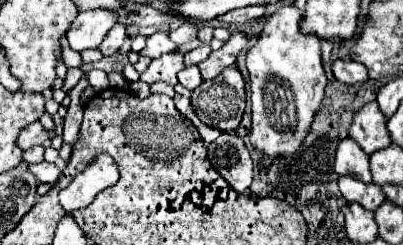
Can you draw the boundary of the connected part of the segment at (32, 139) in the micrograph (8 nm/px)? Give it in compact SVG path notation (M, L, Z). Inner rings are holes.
M37 121L37 123L27 125L27 127L21 131L21 135L19 135L19 139L17 139L17 145L19 145L21 149L29 149L29 147L33 147L33 145L41 145L45 139L49 139L49 131Z

